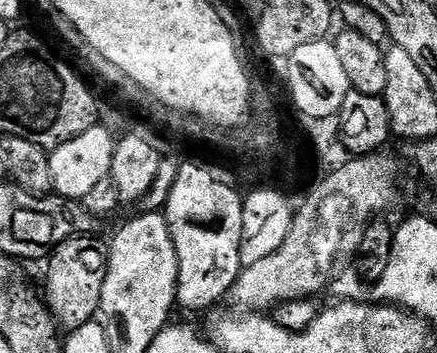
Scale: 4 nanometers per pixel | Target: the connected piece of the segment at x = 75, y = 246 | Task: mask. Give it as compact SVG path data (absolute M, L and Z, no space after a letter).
M72 236L50 251L47 262L47 298L45 305L54 321L87 324L92 321L95 309L100 309L103 300L103 285L108 274L109 258L87 238Z

